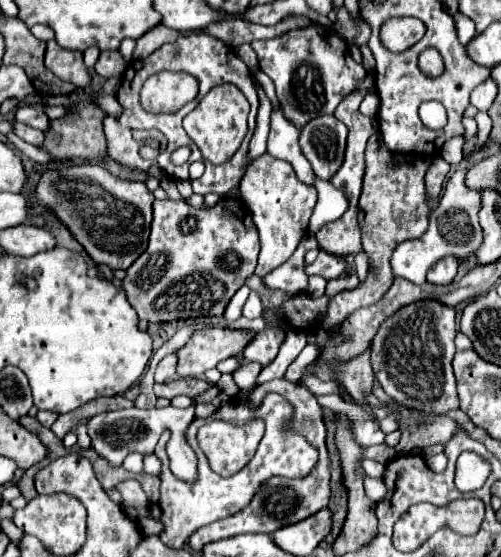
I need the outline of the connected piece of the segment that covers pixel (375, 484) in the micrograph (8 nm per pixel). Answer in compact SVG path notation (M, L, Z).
M366 476L364 478L364 490L366 490L366 496L370 500L374 500L374 502L378 502L378 500L382 500L386 496L386 486L384 486L384 482L380 478Z

